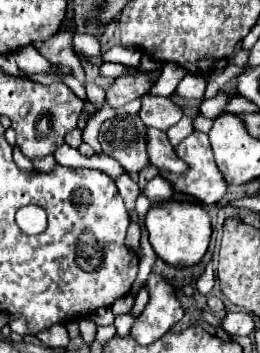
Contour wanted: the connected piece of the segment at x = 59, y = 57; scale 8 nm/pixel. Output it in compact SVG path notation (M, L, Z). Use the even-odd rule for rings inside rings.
M64 26L64 28L60 28L60 30L56 32L56 36L52 36L52 38L46 40L46 42L34 44L34 48L40 50L40 52L44 54L46 60L52 60L52 64L70 68L72 76L78 78L82 84L86 84L82 64L80 64L78 56L74 54L72 38L74 38L74 30L72 30L72 26Z

